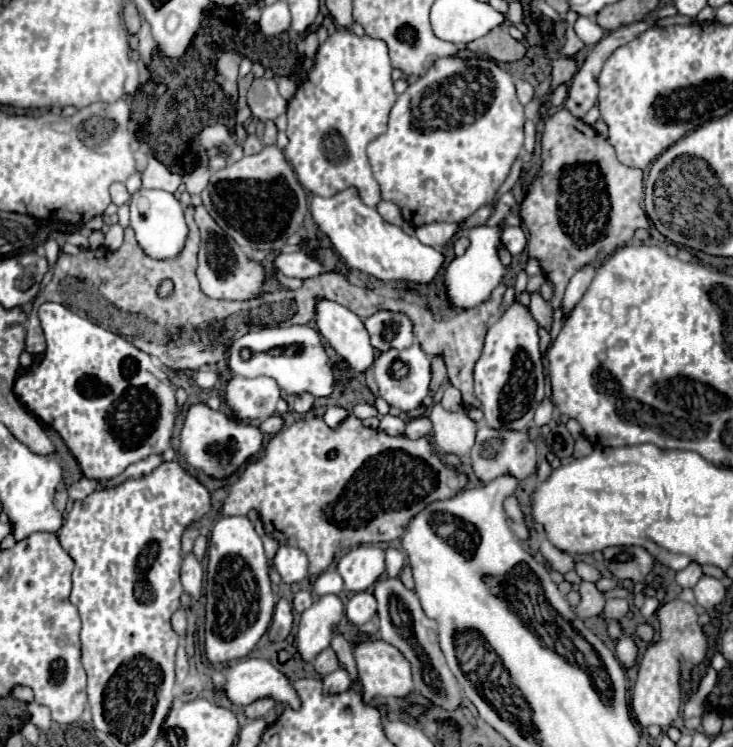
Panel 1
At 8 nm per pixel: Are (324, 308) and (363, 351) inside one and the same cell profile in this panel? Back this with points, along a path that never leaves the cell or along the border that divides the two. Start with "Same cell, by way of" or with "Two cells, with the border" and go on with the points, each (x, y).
Same cell, by way of (333, 337)

